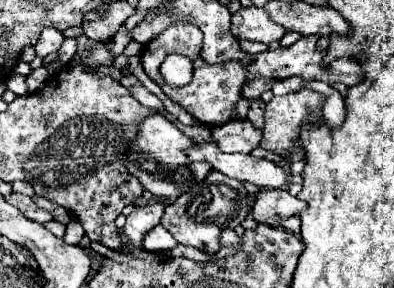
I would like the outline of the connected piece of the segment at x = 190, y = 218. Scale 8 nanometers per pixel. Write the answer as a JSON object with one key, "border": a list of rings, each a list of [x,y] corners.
{"border":[[[210,171],[208,177],[180,195],[174,205],[168,205],[162,217],[162,227],[182,245],[196,247],[202,253],[214,257],[220,249],[220,233],[224,229],[236,229],[246,215],[252,211],[250,195],[244,185],[232,177],[226,177],[220,171]]]}

